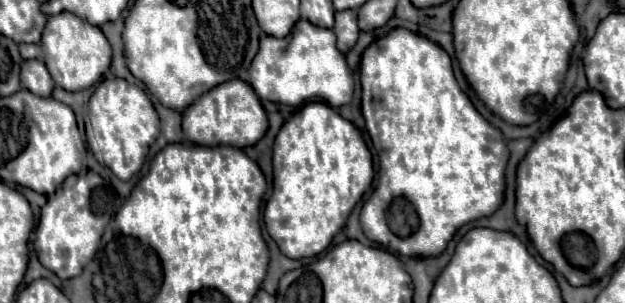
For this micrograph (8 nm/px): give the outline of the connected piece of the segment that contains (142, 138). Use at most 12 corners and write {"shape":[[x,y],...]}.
{"shape":[[117,77],[89,99],[93,149],[119,179],[159,135],[145,91]]}

